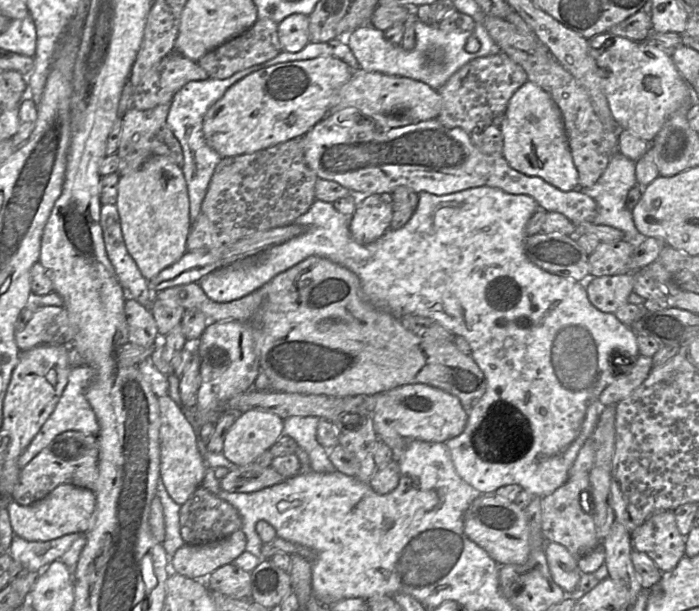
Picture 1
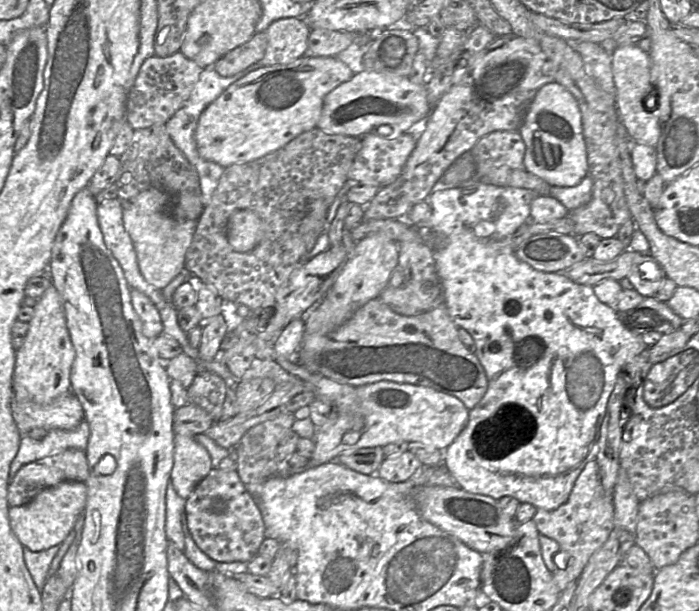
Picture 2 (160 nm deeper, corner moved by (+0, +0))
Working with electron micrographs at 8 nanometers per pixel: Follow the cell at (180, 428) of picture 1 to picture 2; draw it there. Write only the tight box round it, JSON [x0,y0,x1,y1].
[170,433,212,500]

